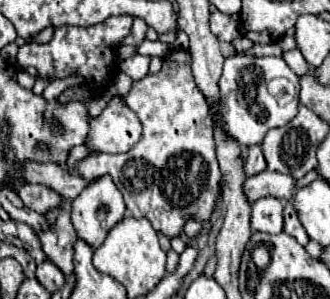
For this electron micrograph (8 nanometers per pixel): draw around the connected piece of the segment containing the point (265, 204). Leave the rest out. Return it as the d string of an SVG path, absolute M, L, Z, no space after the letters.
M261 198L251 206L251 228L257 232L279 234L283 230L283 202L279 198Z

